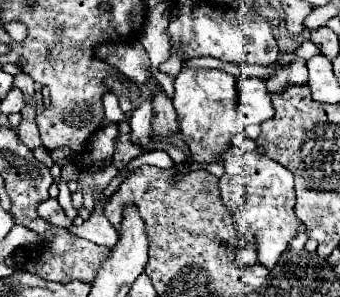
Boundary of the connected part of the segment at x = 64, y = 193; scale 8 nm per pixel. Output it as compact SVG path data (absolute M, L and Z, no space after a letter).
M61 182L58 184L59 195L58 202L63 208L66 216L74 219L77 216L77 211L72 207L71 192L68 188L67 183Z

